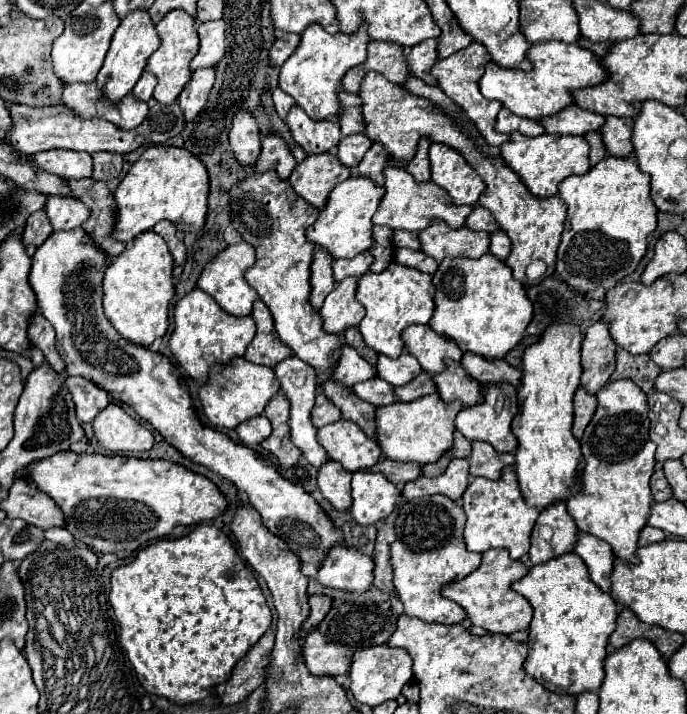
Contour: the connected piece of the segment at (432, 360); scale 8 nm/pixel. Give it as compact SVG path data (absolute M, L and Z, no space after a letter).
M410 325L402 331L402 341L410 355L414 355L420 367L428 373L440 373L446 365L444 359L460 361L460 347L438 333L434 333L428 325Z

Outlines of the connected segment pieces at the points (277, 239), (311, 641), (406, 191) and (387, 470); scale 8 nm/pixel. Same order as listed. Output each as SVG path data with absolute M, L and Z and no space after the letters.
M244 167L244 177L230 187L228 197L234 229L256 251L256 263L246 271L246 281L272 311L276 331L294 355L312 365L316 373L330 375L334 351L342 345L342 337L324 333L322 317L308 303L314 245L306 241L304 233L320 211L296 195L290 183L280 179L274 169L258 173L254 167Z
M310 595L308 597L310 605L310 615L304 623L304 631L310 631L314 625L320 625L308 633L304 645L302 645L302 657L312 675L342 675L348 673L350 669L350 659L354 651L370 645L384 645L388 643L390 635L396 629L396 615L390 611L380 609L378 605L354 605L354 603L342 603L336 601L332 603L330 609L330 599L324 595Z
M386 167L384 179L384 197L378 205L378 211L372 217L374 225L386 225L390 229L406 229L416 233L428 227L432 221L446 221L450 227L462 227L466 215L472 211L472 207L466 205L456 207L450 195L446 195L446 191L434 181L414 181L414 177L402 167Z
M390 459L378 461L374 467L370 467L370 471L380 471L382 475L386 475L386 479L390 479L398 487L402 487L406 481L420 477L418 463L400 463L400 461L390 461Z

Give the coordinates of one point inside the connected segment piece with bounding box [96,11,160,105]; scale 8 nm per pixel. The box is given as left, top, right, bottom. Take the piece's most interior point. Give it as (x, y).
(136, 38)

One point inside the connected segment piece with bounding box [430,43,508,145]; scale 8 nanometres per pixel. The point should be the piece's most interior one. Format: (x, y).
(457, 76)

